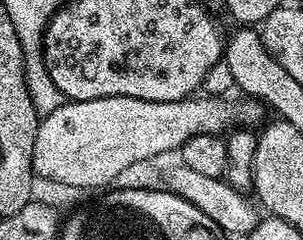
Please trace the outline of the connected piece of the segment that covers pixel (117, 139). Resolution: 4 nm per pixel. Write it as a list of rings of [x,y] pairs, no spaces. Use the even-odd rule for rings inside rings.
[[[200,93],[178,101],[102,97],[94,101],[61,102],[58,109],[40,120],[38,141],[34,141],[33,172],[67,185],[107,188],[126,166],[154,154],[179,151],[190,137],[228,133],[237,125],[256,125],[252,123],[259,124],[265,118],[266,108],[259,100],[236,98],[240,99],[227,103],[227,98]]]

